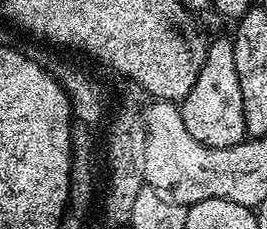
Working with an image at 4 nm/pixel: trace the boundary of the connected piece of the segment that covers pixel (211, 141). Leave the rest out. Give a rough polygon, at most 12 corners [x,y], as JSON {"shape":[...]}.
{"shape":[[233,38],[206,48],[180,104],[184,129],[209,147],[247,138]]}

